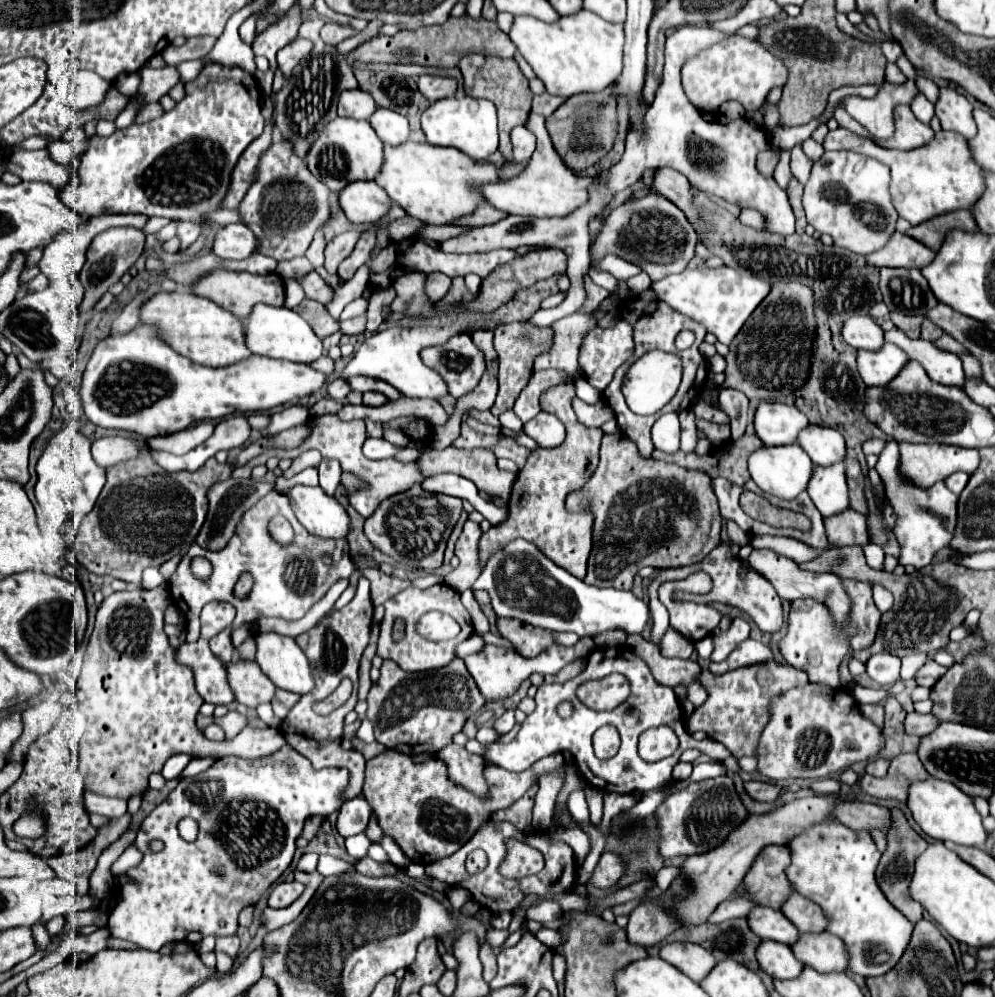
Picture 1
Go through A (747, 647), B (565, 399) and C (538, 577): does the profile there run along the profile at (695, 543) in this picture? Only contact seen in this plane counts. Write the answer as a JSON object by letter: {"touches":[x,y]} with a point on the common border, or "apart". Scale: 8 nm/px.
{"A":"apart","B":{"touches":[585,513]},"C":{"touches":[605,586]}}

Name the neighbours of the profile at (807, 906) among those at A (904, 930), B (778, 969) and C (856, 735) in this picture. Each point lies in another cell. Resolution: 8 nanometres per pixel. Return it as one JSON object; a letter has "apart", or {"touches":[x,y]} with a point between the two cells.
{"A":{"touches":[817,904]},"B":"apart","C":"apart"}

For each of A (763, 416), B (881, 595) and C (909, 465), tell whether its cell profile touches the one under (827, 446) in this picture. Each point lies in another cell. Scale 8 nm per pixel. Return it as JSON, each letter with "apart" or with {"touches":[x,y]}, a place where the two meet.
{"A":{"touches":[801,432]},"B":"apart","C":"apart"}

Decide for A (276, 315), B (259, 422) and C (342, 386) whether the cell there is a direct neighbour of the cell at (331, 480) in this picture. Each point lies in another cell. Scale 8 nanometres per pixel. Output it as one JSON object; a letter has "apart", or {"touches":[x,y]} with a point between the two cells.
{"A":"apart","B":"apart","C":"apart"}

